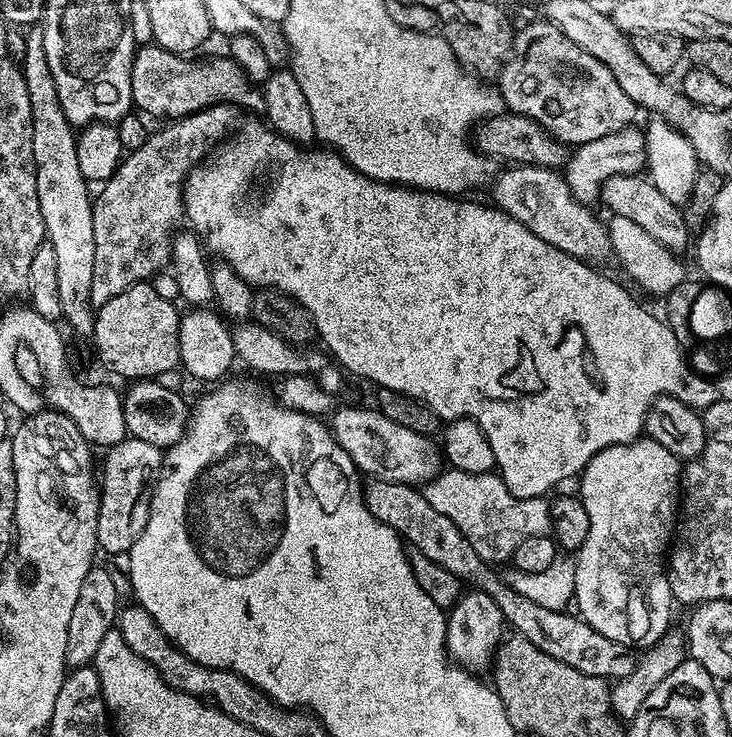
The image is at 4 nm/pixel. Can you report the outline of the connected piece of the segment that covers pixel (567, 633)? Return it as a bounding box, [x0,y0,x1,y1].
[362,479,637,682]

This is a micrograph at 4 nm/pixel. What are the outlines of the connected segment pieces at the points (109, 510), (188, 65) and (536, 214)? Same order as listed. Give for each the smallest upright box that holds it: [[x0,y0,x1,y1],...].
[[96,438,162,553],[131,44,264,120],[492,165,612,264]]

